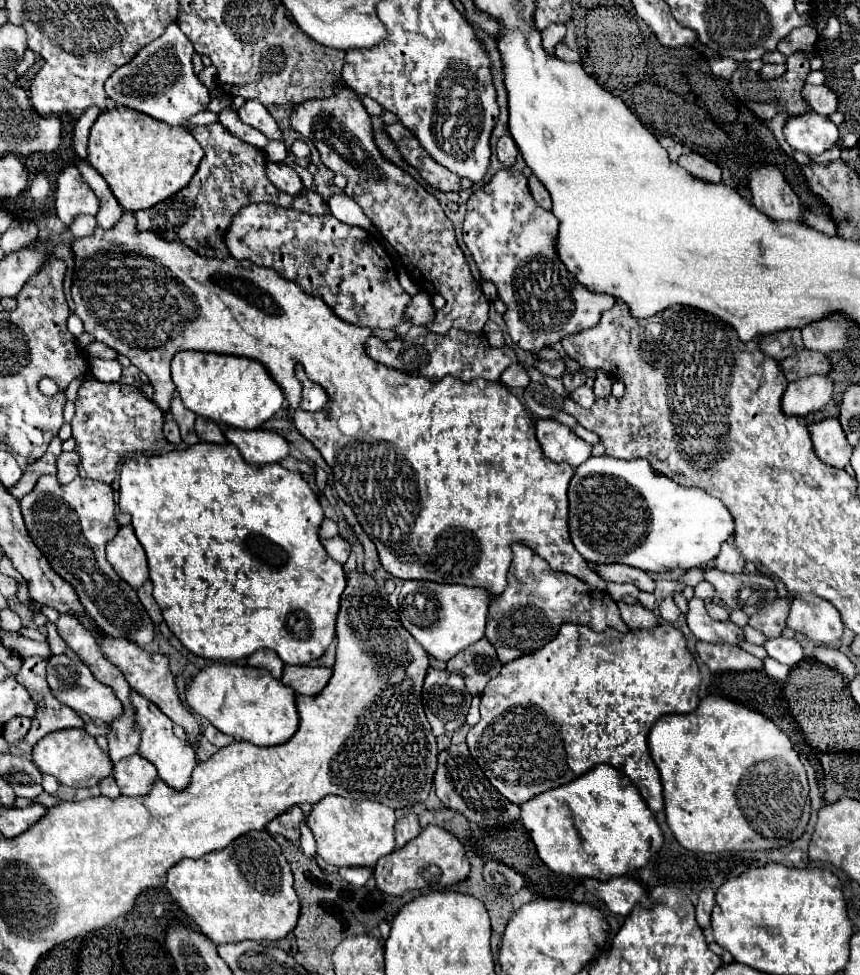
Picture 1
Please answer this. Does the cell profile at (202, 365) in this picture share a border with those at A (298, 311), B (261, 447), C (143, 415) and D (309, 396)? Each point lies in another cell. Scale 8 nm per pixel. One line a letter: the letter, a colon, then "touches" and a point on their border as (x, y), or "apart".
A: touches (228, 354)
B: touches (240, 428)
C: apart
D: apart

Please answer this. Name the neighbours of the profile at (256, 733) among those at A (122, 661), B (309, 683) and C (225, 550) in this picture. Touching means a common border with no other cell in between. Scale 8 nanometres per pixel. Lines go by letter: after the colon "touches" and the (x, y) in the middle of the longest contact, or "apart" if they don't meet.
A: touches (191, 710)
B: touches (289, 686)
C: touches (223, 661)

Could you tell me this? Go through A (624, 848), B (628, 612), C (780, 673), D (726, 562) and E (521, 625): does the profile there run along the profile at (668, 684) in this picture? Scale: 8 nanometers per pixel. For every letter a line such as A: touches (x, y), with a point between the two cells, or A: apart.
A: touches (587, 772)
B: touches (643, 628)
C: apart
D: apart
E: touches (558, 631)

